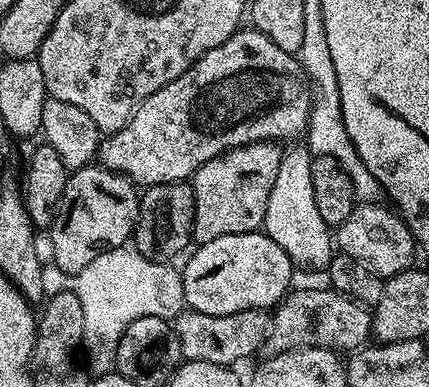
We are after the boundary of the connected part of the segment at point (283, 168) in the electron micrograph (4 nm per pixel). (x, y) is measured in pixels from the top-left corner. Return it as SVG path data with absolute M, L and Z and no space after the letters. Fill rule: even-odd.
M291 145L281 157L273 189L269 193L269 205L265 205L262 230L285 249L292 268L304 267L307 271L326 272L333 254L333 231L321 217L317 201L313 201L313 177L311 176L310 151L303 145Z

